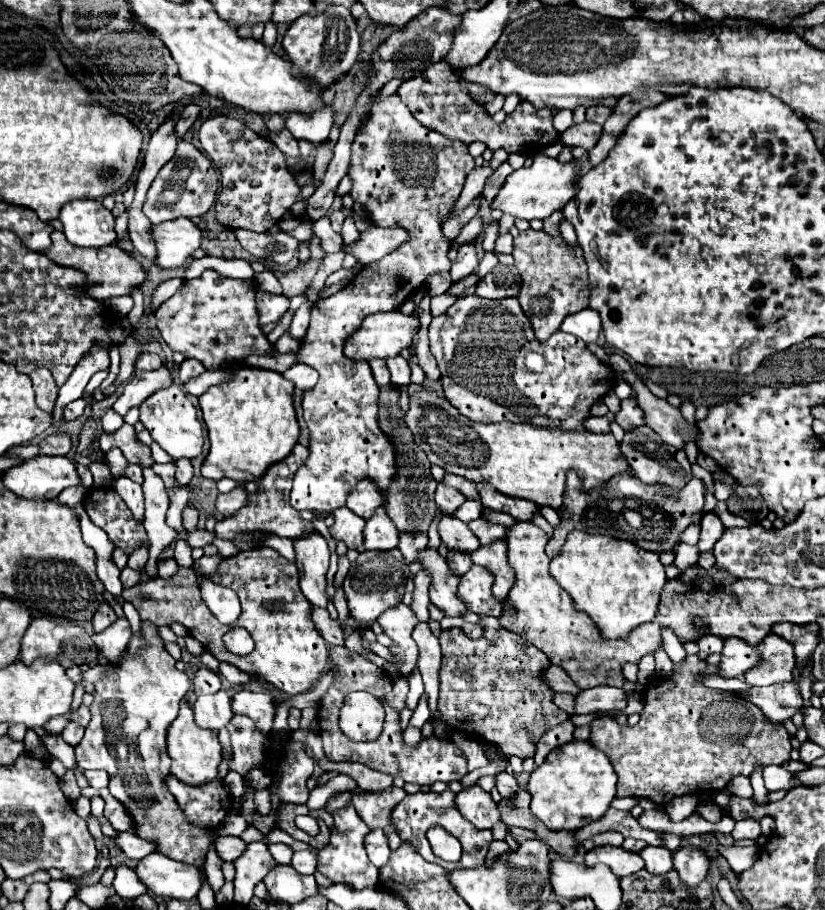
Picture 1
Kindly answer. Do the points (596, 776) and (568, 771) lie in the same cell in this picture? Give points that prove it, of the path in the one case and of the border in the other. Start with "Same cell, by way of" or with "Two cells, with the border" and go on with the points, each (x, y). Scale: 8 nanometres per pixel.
Same cell, by way of (594, 778)

